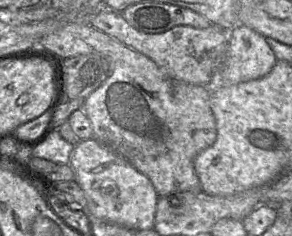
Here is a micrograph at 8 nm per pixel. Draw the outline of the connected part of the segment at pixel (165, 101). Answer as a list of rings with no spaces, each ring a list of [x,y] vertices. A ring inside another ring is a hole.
[[[68,24],[41,38],[39,46],[53,51],[63,59],[90,53],[99,53],[106,57],[111,65],[111,75],[84,100],[84,112],[91,122],[93,138],[147,176],[159,197],[201,190],[193,161],[201,151],[210,147],[217,137],[216,121],[210,106],[209,87],[170,77],[147,56],[90,24]]]

